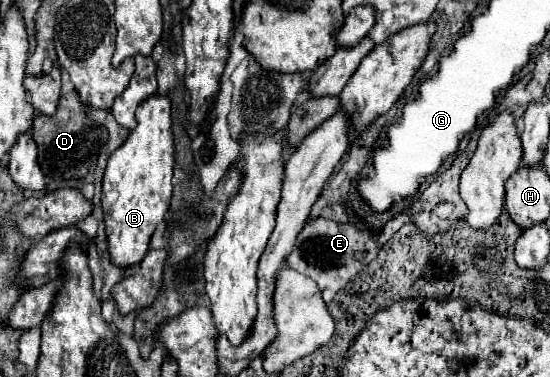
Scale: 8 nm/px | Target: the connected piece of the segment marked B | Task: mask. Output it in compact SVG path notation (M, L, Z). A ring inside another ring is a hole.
M153 95L137 109L137 127L127 141L111 153L103 175L103 221L107 235L107 251L111 263L129 269L137 265L147 249L155 227L165 219L173 195L173 131L171 131L171 101Z

